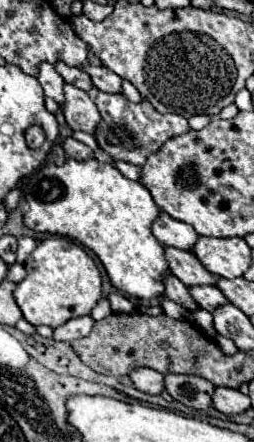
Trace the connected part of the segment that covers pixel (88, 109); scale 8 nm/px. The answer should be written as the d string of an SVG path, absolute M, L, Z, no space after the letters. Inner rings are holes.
M65 83L65 103L61 105L63 115L67 119L67 125L75 131L93 133L99 123L99 111L95 103L87 97L85 91L73 87L71 83Z

